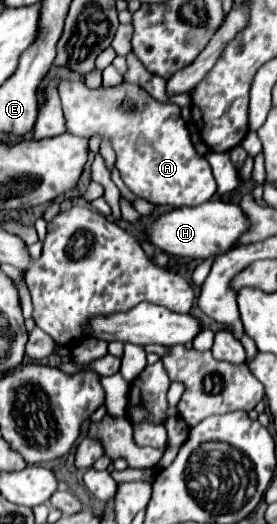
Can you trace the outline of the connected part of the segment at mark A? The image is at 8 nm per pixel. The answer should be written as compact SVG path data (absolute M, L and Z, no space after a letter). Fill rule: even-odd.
M61 82L59 96L65 112L67 132L91 138L95 132L109 138L117 154L117 168L125 186L155 206L199 206L217 194L209 162L193 148L189 130L177 104L153 100L135 84L89 90L85 82Z

